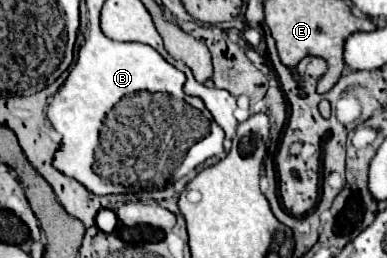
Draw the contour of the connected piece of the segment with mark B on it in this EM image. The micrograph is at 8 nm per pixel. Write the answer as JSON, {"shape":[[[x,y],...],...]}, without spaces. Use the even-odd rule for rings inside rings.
{"shape":[[[91,22],[89,36],[79,48],[73,70],[47,108],[53,128],[63,136],[59,154],[53,162],[55,168],[79,180],[87,190],[99,196],[169,186],[175,170],[193,144],[207,134],[225,138],[225,132],[213,122],[203,100],[187,96],[183,84],[185,74],[171,66],[157,50],[139,42],[125,44],[109,40],[99,24]],[[101,124],[103,140],[99,140]],[[93,162],[99,174],[93,170]]]}

